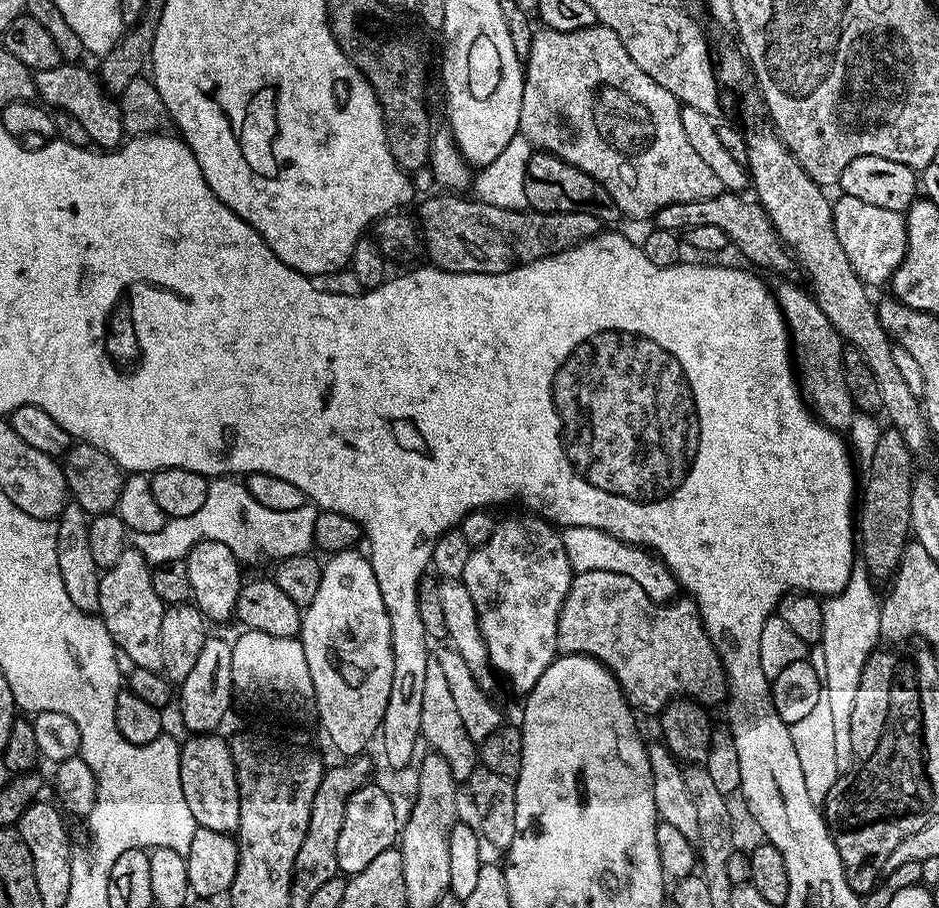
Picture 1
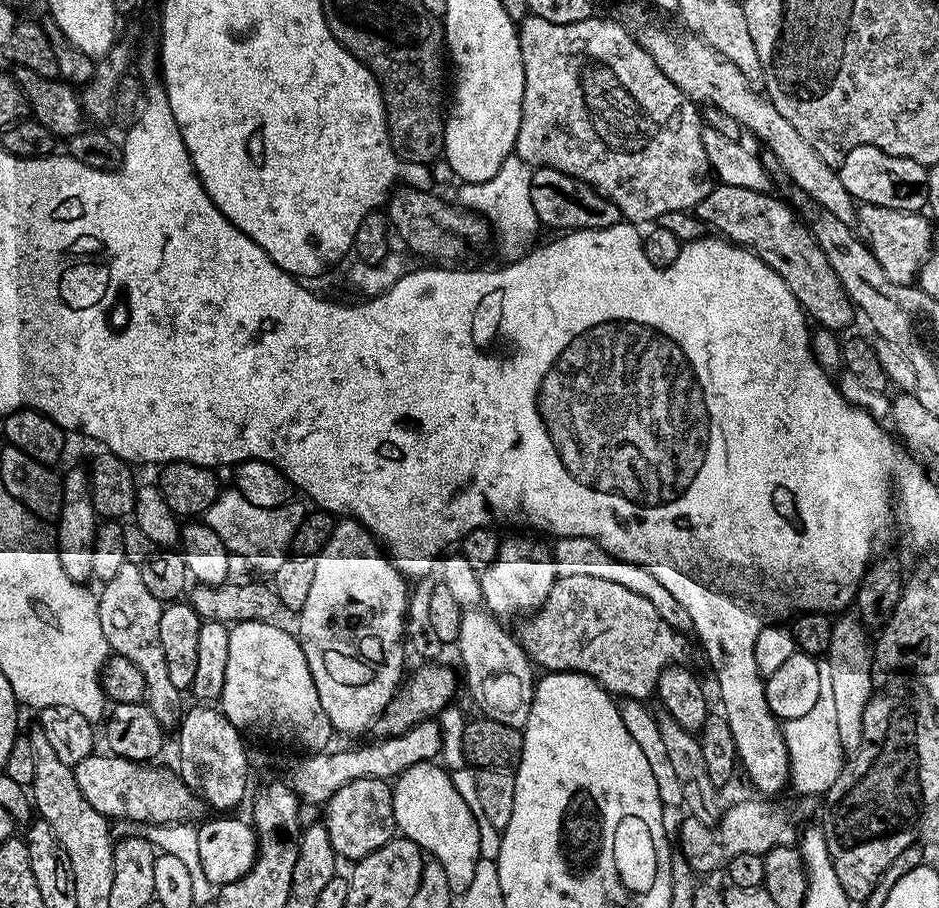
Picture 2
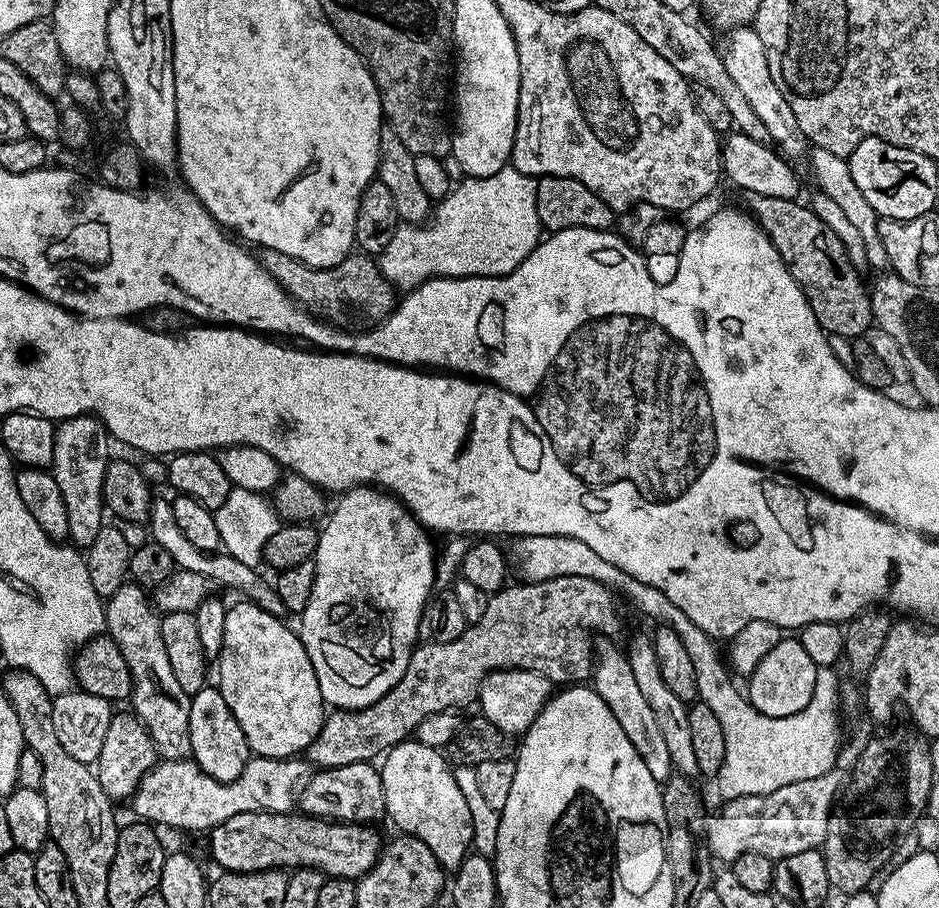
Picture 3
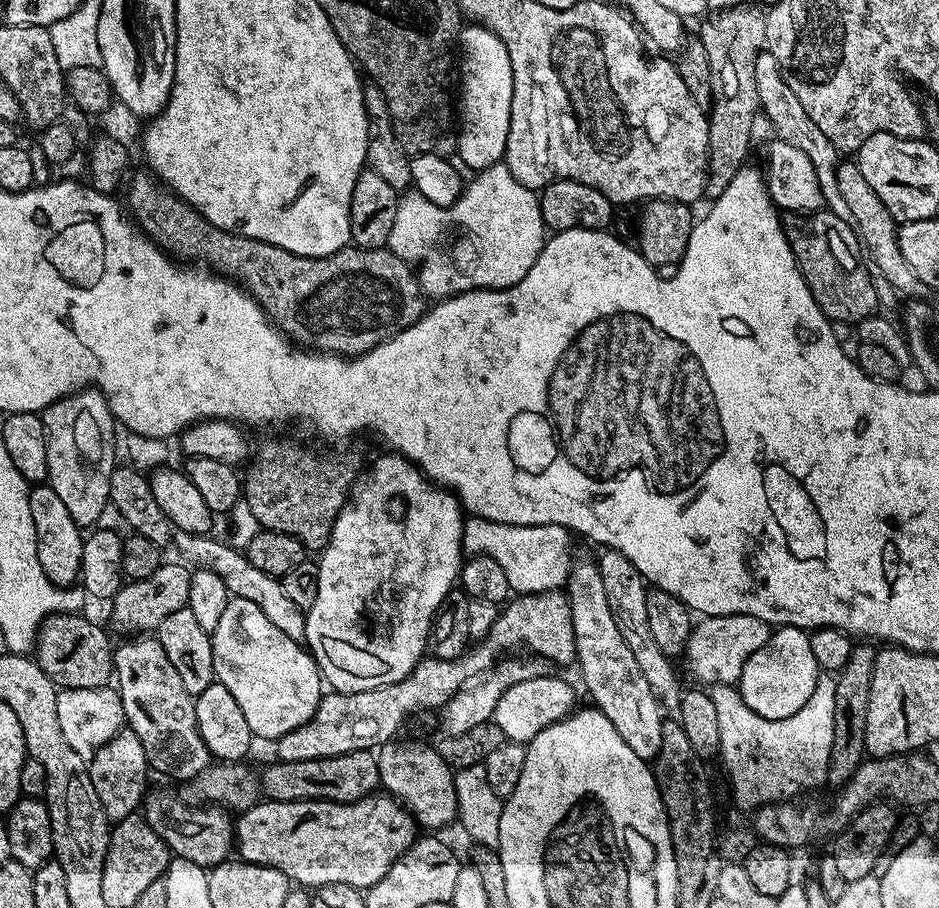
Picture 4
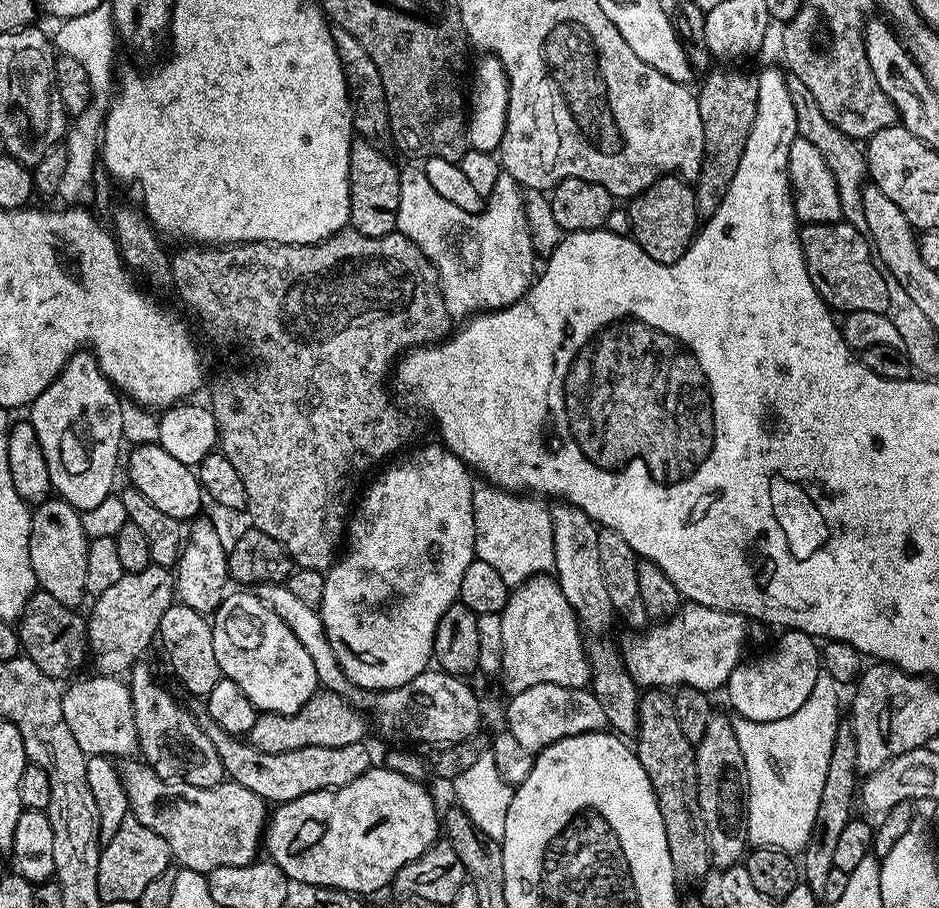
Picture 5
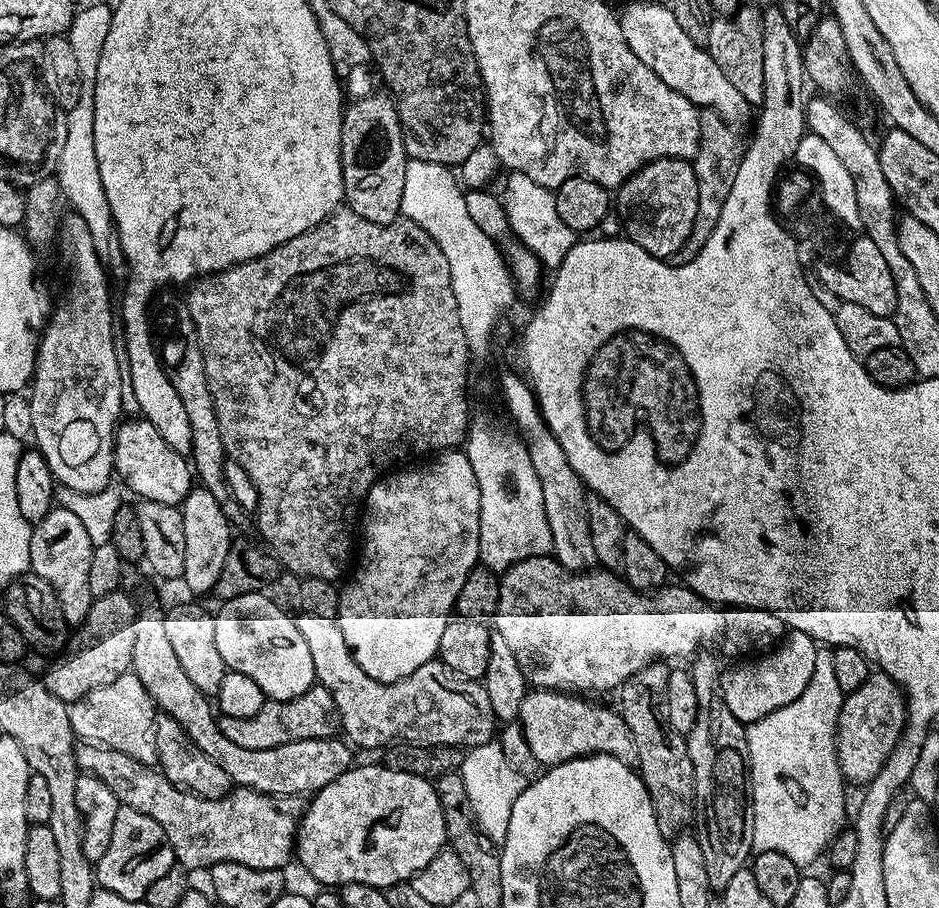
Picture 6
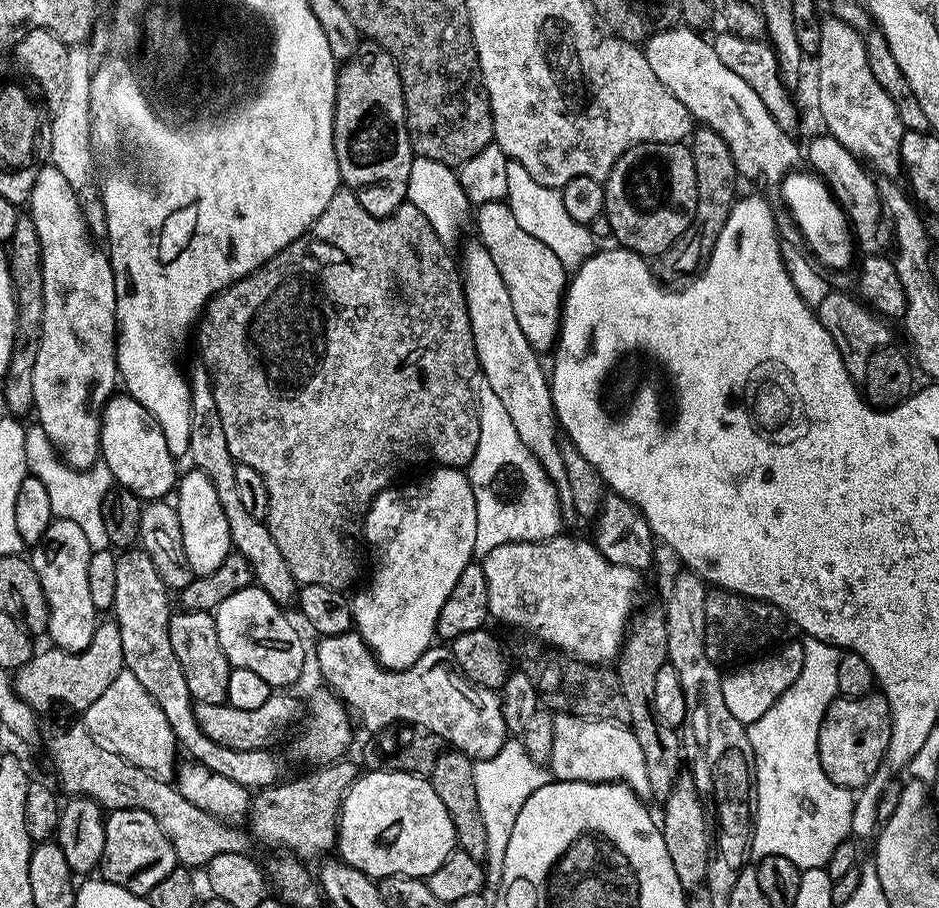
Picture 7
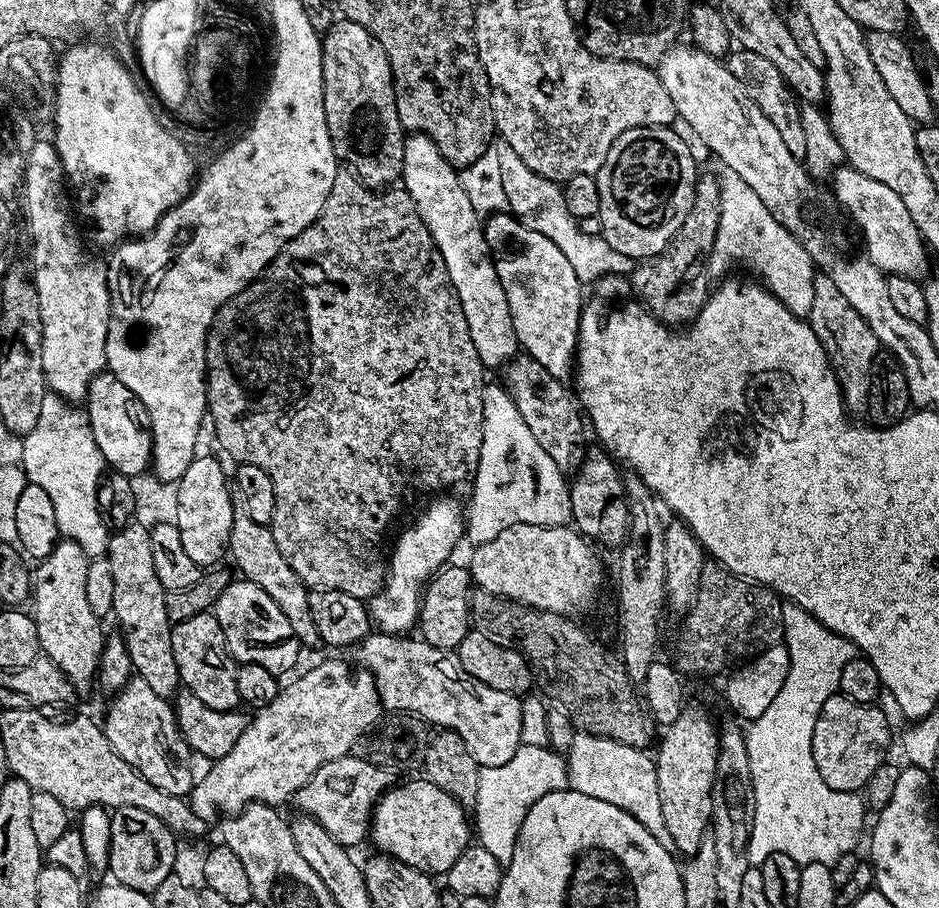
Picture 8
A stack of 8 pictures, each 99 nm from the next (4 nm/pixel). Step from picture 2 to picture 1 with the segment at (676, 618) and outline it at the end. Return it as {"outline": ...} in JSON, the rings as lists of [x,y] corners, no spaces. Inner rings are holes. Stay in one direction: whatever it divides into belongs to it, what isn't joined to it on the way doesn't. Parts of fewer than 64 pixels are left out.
{"outline":[[[590,526],[566,528],[563,529],[562,535],[566,546],[566,558],[570,558],[573,573],[610,570],[610,574],[626,574],[626,578],[634,578],[634,582],[638,582],[638,586],[646,590],[646,594],[655,604],[669,603],[677,595],[676,575],[647,547],[628,544],[606,534],[601,528]]]}

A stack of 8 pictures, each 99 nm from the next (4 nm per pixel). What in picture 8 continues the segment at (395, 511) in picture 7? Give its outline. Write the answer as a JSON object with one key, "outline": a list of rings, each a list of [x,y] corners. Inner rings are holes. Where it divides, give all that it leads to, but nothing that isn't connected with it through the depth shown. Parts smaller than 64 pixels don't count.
{"outline":[[[438,498],[432,507],[422,513],[390,548],[390,563],[386,568],[384,587],[368,604],[368,614],[379,631],[408,634],[417,627],[420,598],[433,575],[449,563],[448,555],[466,532],[466,516],[452,505]]]}

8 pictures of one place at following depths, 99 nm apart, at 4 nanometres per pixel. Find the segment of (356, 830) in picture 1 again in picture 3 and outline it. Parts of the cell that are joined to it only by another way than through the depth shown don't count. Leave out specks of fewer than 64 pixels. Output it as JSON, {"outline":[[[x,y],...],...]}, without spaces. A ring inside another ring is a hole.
{"outline":[[[367,760],[350,762],[350,766],[321,768],[309,779],[304,791],[301,792],[298,808],[303,815],[314,816],[318,820],[375,825],[375,820],[385,819],[387,810],[380,769],[375,763]]]}

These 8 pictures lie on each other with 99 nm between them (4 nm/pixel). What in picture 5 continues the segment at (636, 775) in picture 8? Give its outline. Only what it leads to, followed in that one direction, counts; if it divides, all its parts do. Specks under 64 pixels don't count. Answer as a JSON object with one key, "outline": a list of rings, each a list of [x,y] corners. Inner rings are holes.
{"outline":[[[553,684],[530,686],[530,690],[517,692],[509,700],[512,701],[508,704],[506,730],[514,734],[514,738],[518,738],[518,743],[526,746],[526,750],[533,754],[567,736],[602,732],[608,728],[608,719],[602,711],[602,705],[587,687],[567,688]]]}

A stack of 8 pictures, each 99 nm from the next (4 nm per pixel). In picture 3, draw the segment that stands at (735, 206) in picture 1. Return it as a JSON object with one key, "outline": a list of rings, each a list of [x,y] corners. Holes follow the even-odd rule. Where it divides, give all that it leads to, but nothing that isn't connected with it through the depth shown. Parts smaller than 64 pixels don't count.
{"outline":[[[747,193],[747,211],[760,223],[760,229],[774,242],[774,250],[782,258],[782,262],[790,270],[794,282],[806,294],[806,302],[810,302],[810,310],[814,310],[814,318],[824,327],[829,337],[848,336],[847,338],[860,338],[873,327],[872,297],[866,284],[860,281],[844,244],[840,241],[839,231],[836,228],[826,226],[818,214],[814,214],[807,203],[800,204],[799,199],[787,200],[786,198],[770,198],[766,194]]]}

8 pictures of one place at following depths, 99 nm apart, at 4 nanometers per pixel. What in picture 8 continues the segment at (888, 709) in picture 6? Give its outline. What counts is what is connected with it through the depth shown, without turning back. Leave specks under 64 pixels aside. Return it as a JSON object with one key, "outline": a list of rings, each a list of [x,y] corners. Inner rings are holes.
{"outline":[[[835,694],[822,706],[822,710],[818,714],[818,722],[814,726],[814,738],[812,739],[812,753],[814,754],[814,762],[818,766],[818,774],[822,774],[822,778],[826,782],[826,786],[830,786],[834,790],[842,790],[843,792],[859,793],[870,778],[870,774],[874,774],[874,770],[878,770],[878,766],[882,766],[886,762],[888,752],[888,720],[884,717],[884,712],[880,706],[876,704],[856,704],[853,700],[848,700],[844,696]]]}

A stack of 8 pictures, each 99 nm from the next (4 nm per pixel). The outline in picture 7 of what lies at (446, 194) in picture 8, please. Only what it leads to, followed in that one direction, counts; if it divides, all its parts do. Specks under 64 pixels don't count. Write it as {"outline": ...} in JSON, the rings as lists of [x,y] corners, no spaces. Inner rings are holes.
{"outline":[[[472,238],[472,241],[464,248],[462,279],[466,306],[470,314],[470,330],[474,334],[476,363],[482,373],[482,380],[484,376],[483,383],[490,390],[494,390],[494,394],[498,394],[499,400],[502,401],[502,406],[506,406],[510,418],[514,421],[514,428],[518,430],[518,436],[522,438],[522,442],[526,442],[526,446],[534,454],[534,458],[538,458],[542,470],[546,470],[546,474],[555,484],[561,505],[571,505],[572,495],[566,478],[564,448],[562,443],[560,444],[559,438],[556,437],[558,421],[552,405],[552,386],[546,375],[545,365],[544,368],[540,365],[541,357],[530,346],[530,342],[526,342],[526,334],[522,334],[522,329],[518,326],[518,317],[514,314],[514,306],[510,302],[510,293],[506,291],[506,282],[502,282],[502,274],[498,274],[498,266],[494,266],[494,258],[490,258],[486,246],[482,246],[479,239]]]}

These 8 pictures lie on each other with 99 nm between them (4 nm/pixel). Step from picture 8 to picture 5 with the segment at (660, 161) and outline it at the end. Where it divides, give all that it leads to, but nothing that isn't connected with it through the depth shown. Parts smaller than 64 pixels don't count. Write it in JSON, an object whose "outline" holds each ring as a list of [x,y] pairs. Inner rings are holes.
{"outline":[[[676,174],[664,176],[644,192],[631,197],[627,204],[628,220],[632,223],[630,235],[650,258],[654,258],[654,262],[673,264],[686,254],[698,231],[695,194],[689,181],[681,180]]]}

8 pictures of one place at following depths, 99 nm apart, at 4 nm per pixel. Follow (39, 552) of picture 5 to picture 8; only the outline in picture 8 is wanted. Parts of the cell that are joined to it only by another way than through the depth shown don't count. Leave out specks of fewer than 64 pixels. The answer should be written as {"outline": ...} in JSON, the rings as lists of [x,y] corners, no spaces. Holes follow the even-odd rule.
{"outline":[[[59,539],[50,554],[34,568],[34,587],[30,597],[30,615],[38,626],[40,651],[53,660],[66,678],[84,694],[97,679],[100,655],[104,649],[106,632],[100,629],[101,617],[90,610],[86,598],[86,570],[90,557],[73,540]]]}

